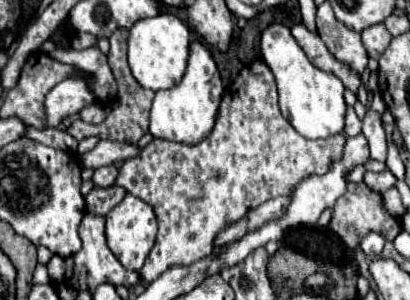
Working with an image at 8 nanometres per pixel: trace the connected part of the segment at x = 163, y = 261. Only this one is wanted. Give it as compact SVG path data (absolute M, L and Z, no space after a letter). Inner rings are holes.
M256 59L244 67L238 77L228 87L220 103L220 113L210 137L198 145L170 143L164 139L152 139L138 155L126 159L118 169L116 185L124 187L130 195L140 197L152 205L158 219L156 243L146 257L140 277L144 283L152 283L160 273L172 265L192 265L194 261L212 253L212 239L230 223L242 219L250 209L256 209L270 197L290 195L294 185L314 173L326 173L334 159L340 159L342 147L346 143L344 135L332 135L326 139L310 141L296 133L296 129L280 115L278 93L274 85L274 75L262 59Z

